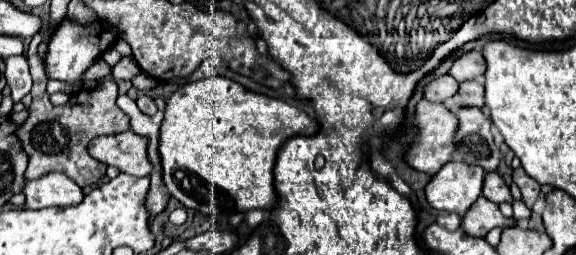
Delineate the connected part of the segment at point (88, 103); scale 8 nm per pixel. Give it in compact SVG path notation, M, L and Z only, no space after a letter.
M41 30L37 36L33 36L29 50L27 50L27 62L31 68L31 78L33 78L33 102L29 106L29 116L17 130L17 138L23 146L23 150L29 156L29 166L25 172L27 180L35 180L47 172L65 172L75 184L81 188L91 186L99 182L105 176L107 166L93 160L87 154L87 142L97 138L97 136L109 136L109 134L119 134L129 130L129 116L121 112L121 108L115 104L117 100L117 86L113 80L105 78L101 88L97 90L79 90L73 92L67 104L63 106L53 106L49 102L49 94L45 92L45 74L43 74L43 60L37 56L37 46L41 42L49 41L51 34L47 30Z

